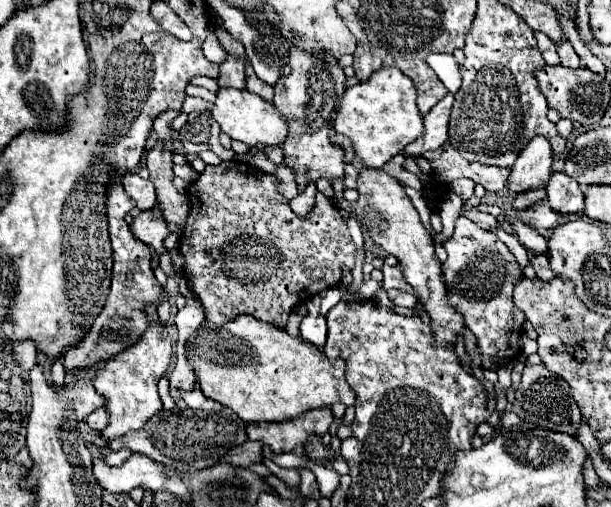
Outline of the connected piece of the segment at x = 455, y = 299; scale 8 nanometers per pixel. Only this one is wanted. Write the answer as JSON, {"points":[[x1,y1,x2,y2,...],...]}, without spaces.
{"points":[[458,217,454,235,444,243,444,249,448,251,448,259,442,263,442,273,450,305,466,317,466,327,476,335,478,349,484,357,482,367,496,369,506,359,514,359,520,349,522,323,526,317,514,307,512,291,522,279,522,271,514,255,492,231,482,231,466,217]]}

